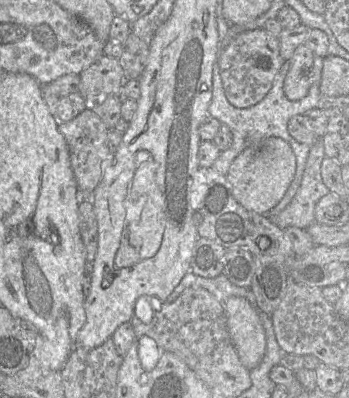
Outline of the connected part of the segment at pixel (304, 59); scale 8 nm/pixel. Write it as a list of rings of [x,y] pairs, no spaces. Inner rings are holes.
[[[304,44],[299,45],[288,61],[290,69],[284,80],[284,93],[290,101],[304,98],[313,84],[315,54]]]

